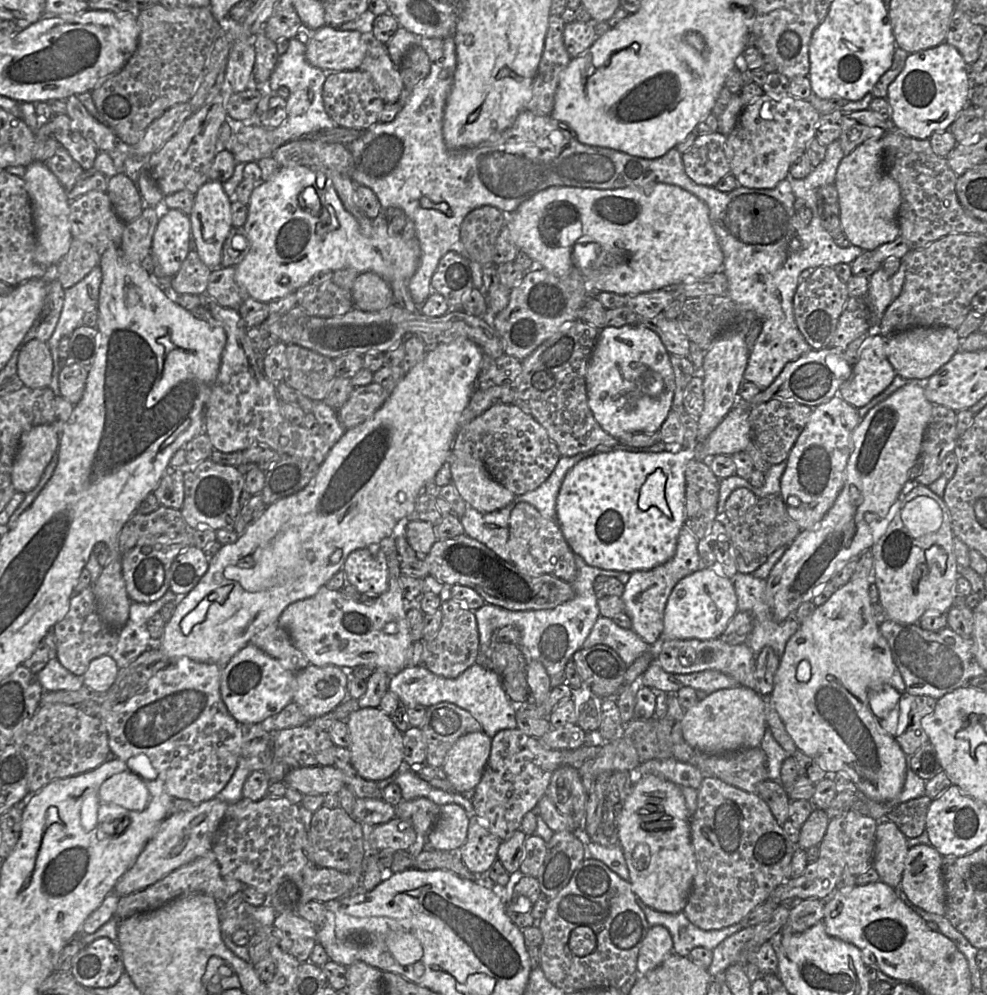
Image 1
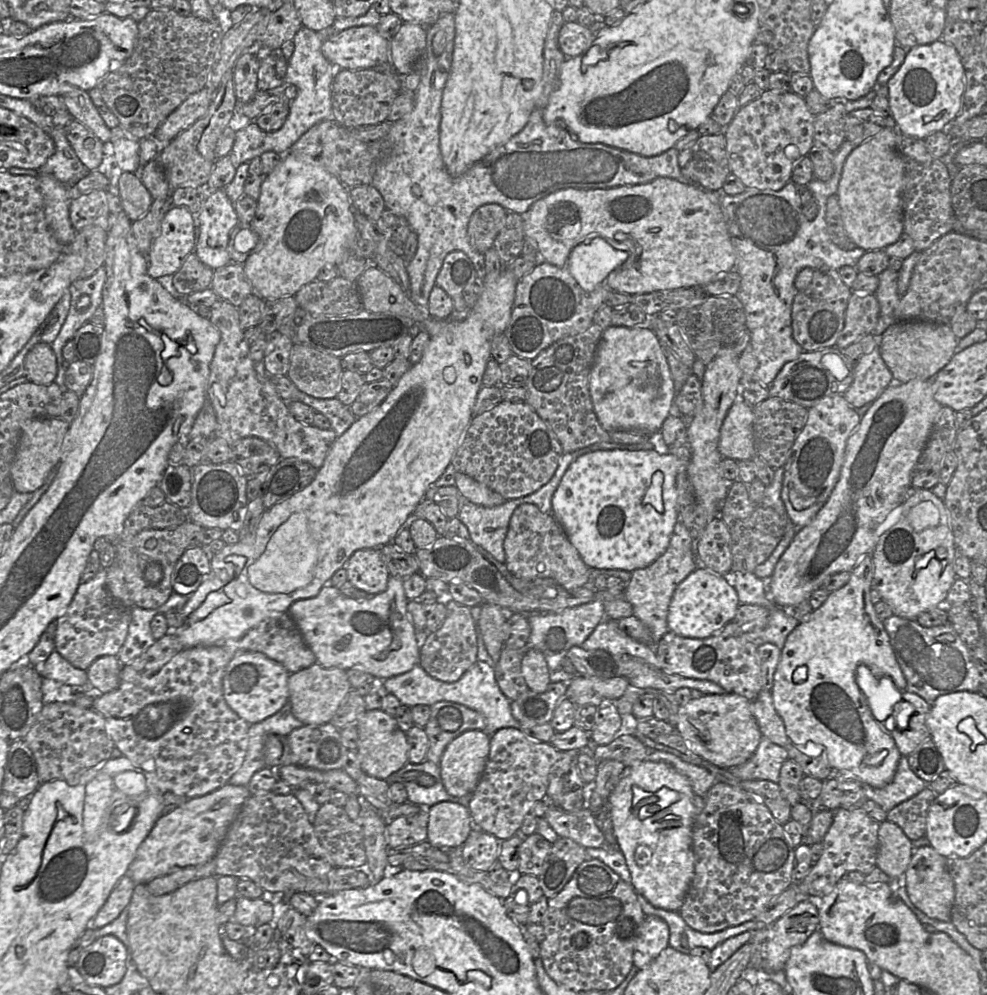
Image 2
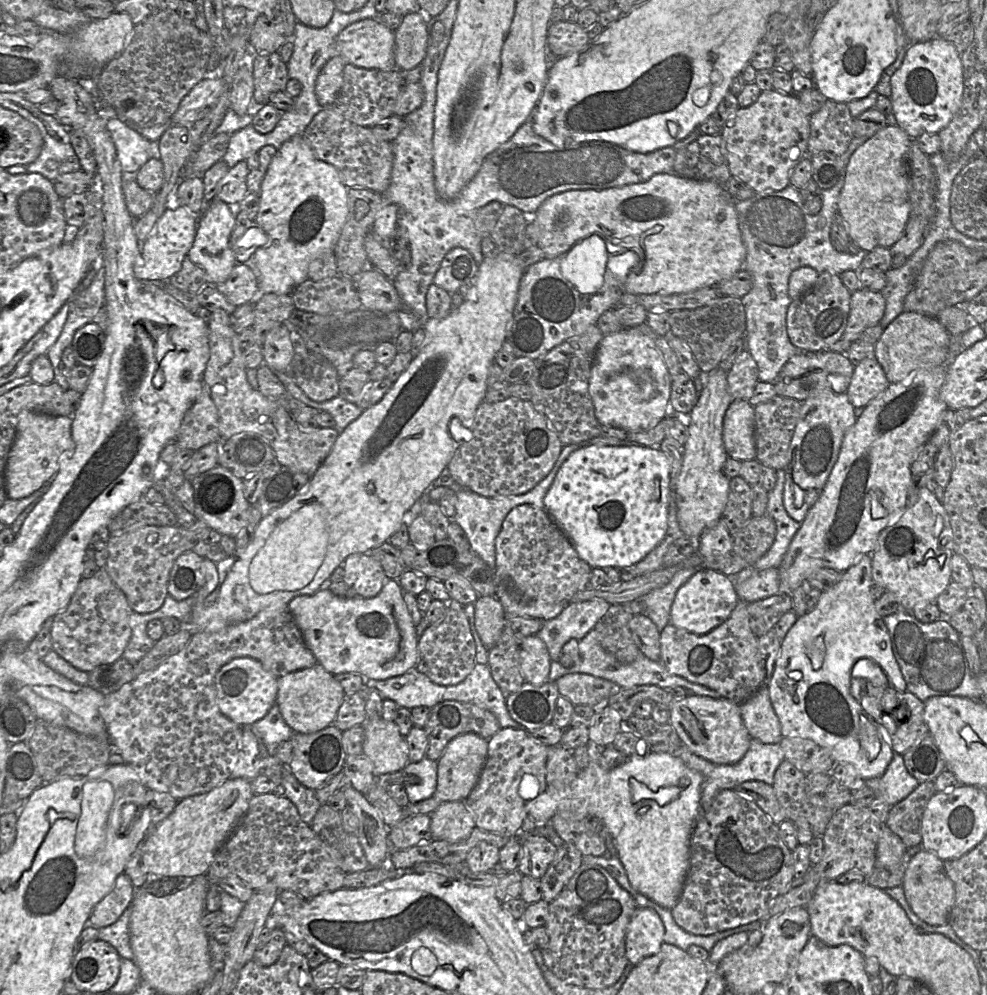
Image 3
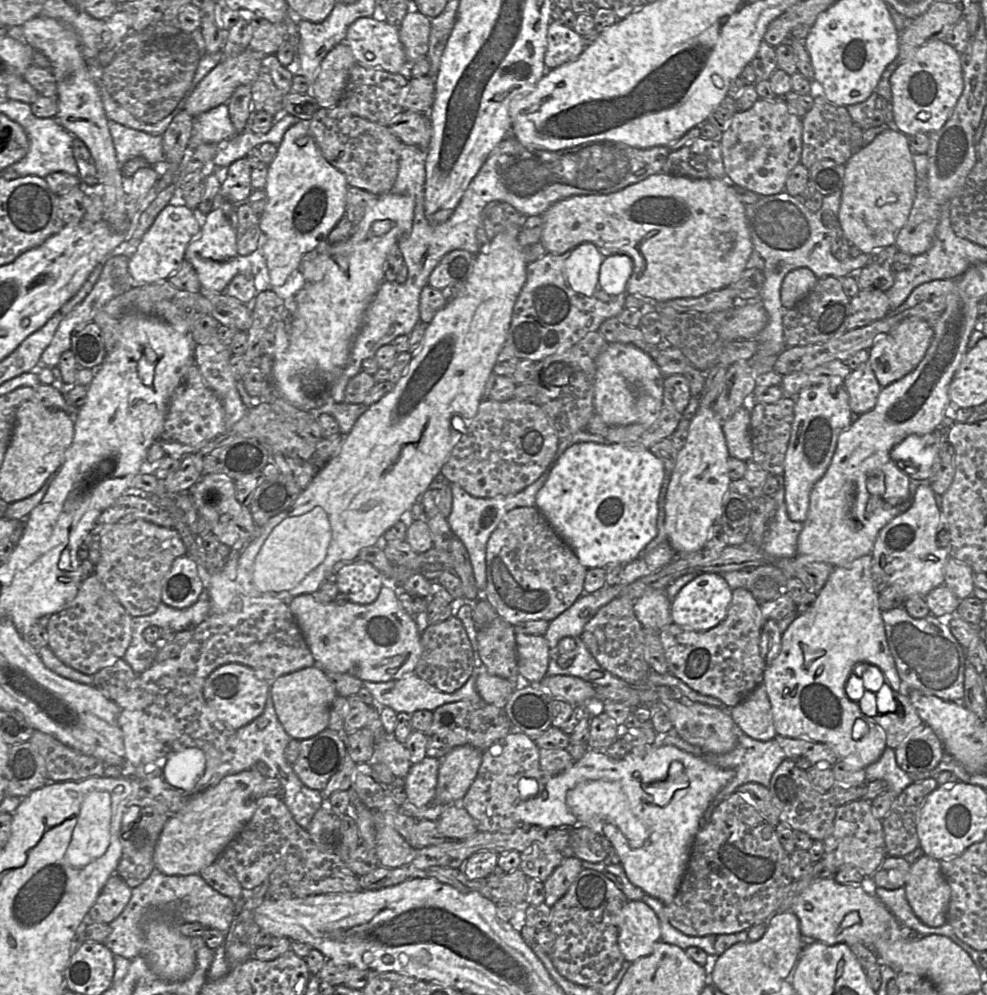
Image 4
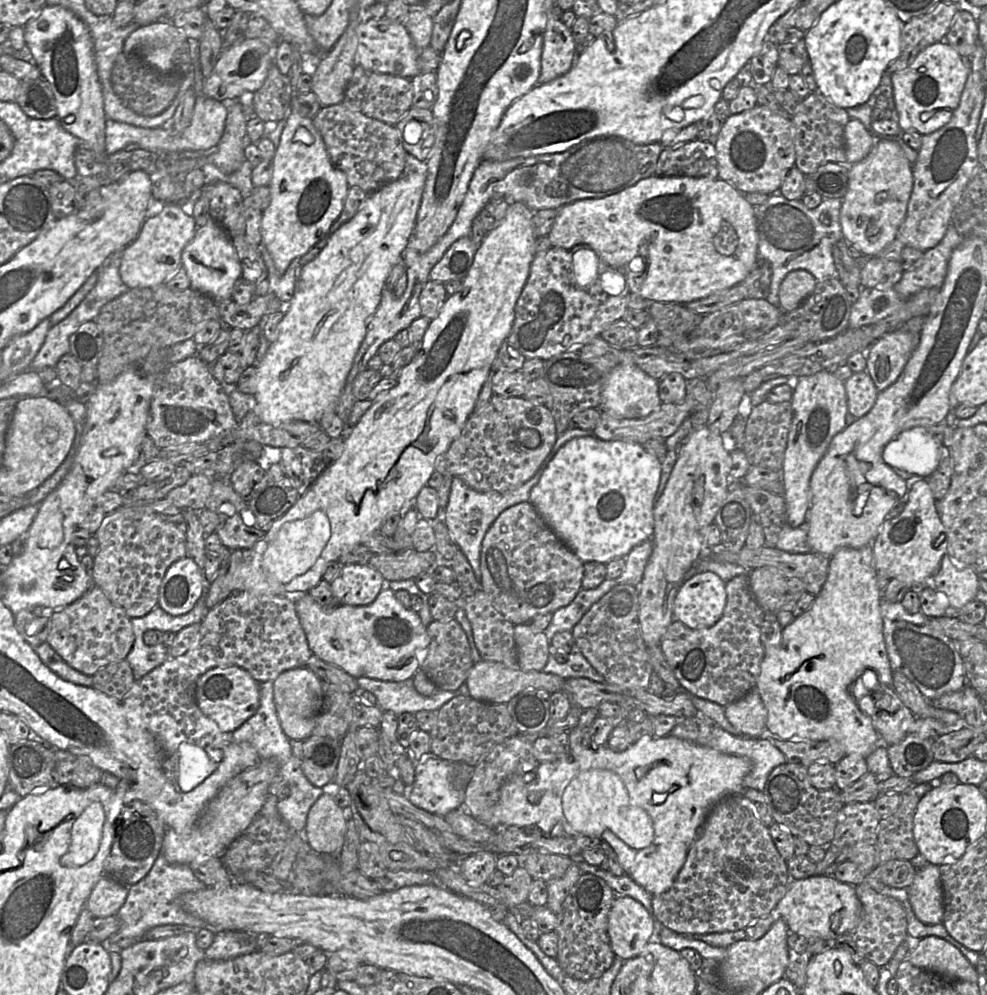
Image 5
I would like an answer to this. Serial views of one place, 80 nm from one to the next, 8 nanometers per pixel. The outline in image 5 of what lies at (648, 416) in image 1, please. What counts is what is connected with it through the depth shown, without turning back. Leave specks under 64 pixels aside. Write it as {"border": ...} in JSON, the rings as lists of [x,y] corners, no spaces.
{"border":[[[633,364],[613,368],[602,388],[601,409],[621,418],[644,418],[661,403],[658,380]]]}

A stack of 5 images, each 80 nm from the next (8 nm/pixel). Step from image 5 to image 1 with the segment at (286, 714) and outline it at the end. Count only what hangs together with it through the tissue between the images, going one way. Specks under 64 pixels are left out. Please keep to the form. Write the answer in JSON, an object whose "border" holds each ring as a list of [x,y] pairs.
{"border":[[[309,665],[296,674],[293,697],[310,720],[332,712],[348,697],[348,677],[342,668]]]}

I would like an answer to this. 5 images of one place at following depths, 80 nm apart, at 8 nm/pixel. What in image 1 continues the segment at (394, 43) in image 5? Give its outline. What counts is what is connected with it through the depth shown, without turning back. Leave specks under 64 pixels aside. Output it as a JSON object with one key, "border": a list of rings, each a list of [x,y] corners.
{"border":[[[325,24],[307,39],[305,56],[312,66],[329,74],[357,70],[366,53],[367,36]]]}

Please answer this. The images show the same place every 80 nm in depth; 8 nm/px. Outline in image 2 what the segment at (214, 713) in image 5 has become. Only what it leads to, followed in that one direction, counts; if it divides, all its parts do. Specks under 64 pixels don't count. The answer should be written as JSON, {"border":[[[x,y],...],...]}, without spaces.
{"border":[[[243,652],[227,665],[223,679],[223,698],[238,718],[247,724],[256,724],[276,714],[288,703],[288,672],[277,662],[261,653]]]}

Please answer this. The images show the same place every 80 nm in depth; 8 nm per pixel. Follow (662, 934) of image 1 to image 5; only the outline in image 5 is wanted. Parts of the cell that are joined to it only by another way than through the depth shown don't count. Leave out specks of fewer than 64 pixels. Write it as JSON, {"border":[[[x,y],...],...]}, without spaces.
{"border":[[[616,895],[607,932],[613,952],[628,960],[640,955],[654,935],[655,917],[637,900]]]}

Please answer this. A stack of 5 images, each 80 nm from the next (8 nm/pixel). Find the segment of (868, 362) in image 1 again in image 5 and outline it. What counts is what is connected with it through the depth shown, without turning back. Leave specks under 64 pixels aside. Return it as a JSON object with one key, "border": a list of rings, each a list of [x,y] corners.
{"border":[[[866,370],[853,373],[844,384],[848,412],[859,419],[871,410],[879,391]]]}

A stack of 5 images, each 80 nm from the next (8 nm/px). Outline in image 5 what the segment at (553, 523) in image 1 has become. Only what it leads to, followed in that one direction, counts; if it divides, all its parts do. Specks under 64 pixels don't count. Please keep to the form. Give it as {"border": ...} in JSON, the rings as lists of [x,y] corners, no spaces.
{"border":[[[529,501],[505,509],[484,536],[480,557],[481,590],[514,625],[567,606],[582,589],[584,563],[544,522]]]}

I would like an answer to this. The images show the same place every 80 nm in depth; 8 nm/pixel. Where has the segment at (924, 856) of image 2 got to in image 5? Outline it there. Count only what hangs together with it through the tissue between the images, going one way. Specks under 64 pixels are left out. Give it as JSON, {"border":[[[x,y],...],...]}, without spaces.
{"border":[[[928,863],[924,868],[917,869],[912,884],[906,889],[913,912],[922,923],[942,923],[944,901],[939,866]]]}

